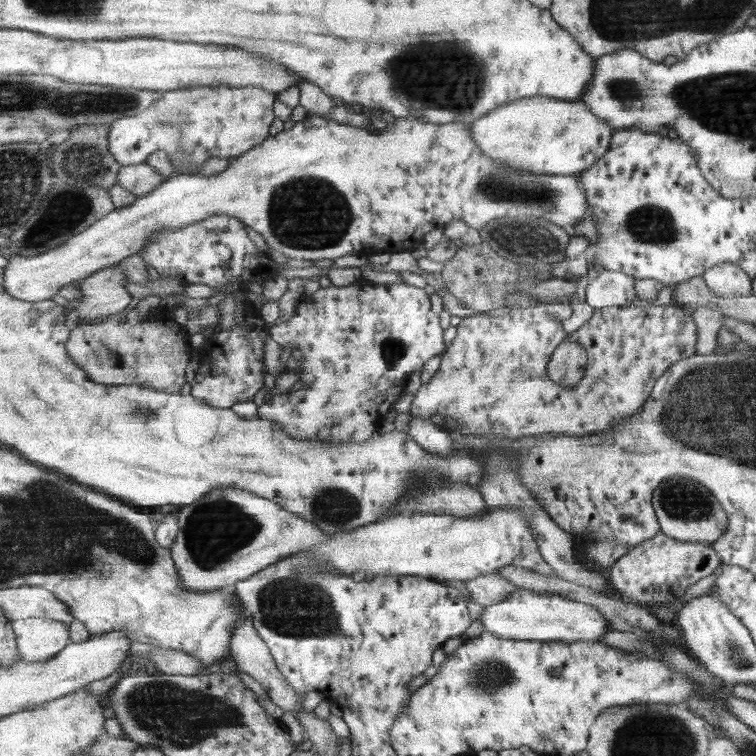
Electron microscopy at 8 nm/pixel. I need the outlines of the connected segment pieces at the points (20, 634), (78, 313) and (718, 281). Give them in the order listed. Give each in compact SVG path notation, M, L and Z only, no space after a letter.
M49 617L27 618L15 619L12 625L20 646L20 660L23 661L51 660L73 641L65 621Z
M109 267L81 280L82 299L66 306L67 326L72 329L95 318L105 320L107 316L123 312L133 302L133 296L125 288L127 282L128 274L121 267Z
M719 263L702 274L706 287L714 296L735 297L751 294L751 280L733 263Z

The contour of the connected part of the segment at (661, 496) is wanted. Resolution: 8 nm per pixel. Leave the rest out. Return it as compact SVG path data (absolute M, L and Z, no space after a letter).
M669 478L661 481L652 493L652 507L664 536L680 542L710 545L727 532L728 516L705 485L686 478Z

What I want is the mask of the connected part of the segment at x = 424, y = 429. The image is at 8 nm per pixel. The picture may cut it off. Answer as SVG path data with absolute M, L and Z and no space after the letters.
M412 414L413 419L409 422L410 435L425 449L441 456L448 456L454 451L453 438L447 433L447 431L433 422L429 418L419 418L415 414Z

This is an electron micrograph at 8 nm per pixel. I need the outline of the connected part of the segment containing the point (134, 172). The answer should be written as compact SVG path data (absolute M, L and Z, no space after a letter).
M148 162L140 165L122 166L118 185L123 186L135 196L143 197L153 192L166 180L158 170Z

